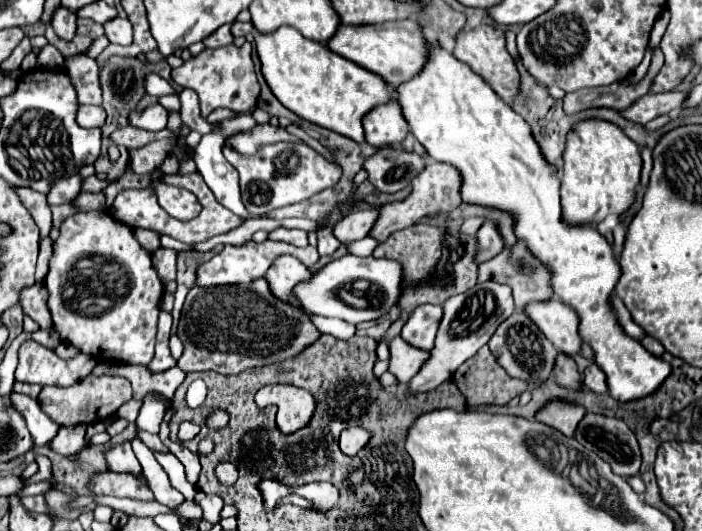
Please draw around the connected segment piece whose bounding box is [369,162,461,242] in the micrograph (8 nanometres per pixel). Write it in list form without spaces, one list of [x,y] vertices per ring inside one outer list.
[[[431,162],[417,178],[413,178],[411,186],[413,186],[413,192],[411,192],[409,198],[405,198],[403,202],[385,204],[381,208],[381,216],[379,216],[379,220],[373,226],[369,236],[383,242],[383,240],[387,240],[389,234],[413,226],[419,218],[423,218],[427,214],[445,214],[447,210],[453,210],[453,208],[457,208],[461,204],[461,196],[459,196],[459,192],[461,192],[461,176],[459,176],[459,170],[455,166],[451,166],[451,164]]]

